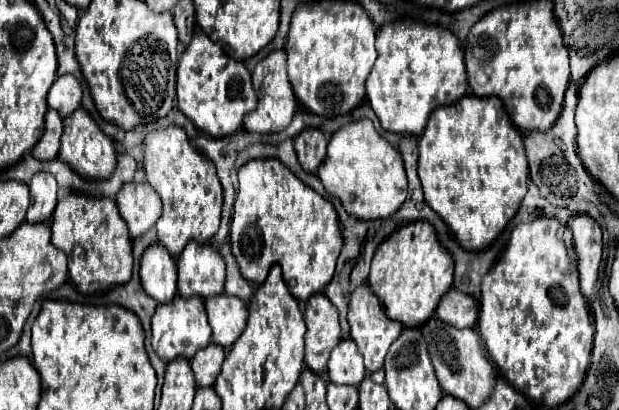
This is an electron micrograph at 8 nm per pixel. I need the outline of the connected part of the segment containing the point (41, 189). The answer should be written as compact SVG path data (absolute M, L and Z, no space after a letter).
M35 174L29 182L31 192L31 204L27 210L27 220L31 224L35 222L47 222L57 206L57 182L51 174Z

